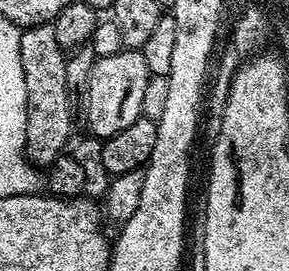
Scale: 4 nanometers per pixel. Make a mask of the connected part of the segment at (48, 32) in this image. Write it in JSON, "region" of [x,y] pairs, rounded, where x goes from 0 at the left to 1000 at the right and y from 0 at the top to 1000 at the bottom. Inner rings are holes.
{"region":[[[176,85],[104,92],[69,129],[69,214],[90,292],[87,568],[114,613],[163,616],[225,561],[249,491],[249,358],[228,336],[228,188],[187,144]]]}

